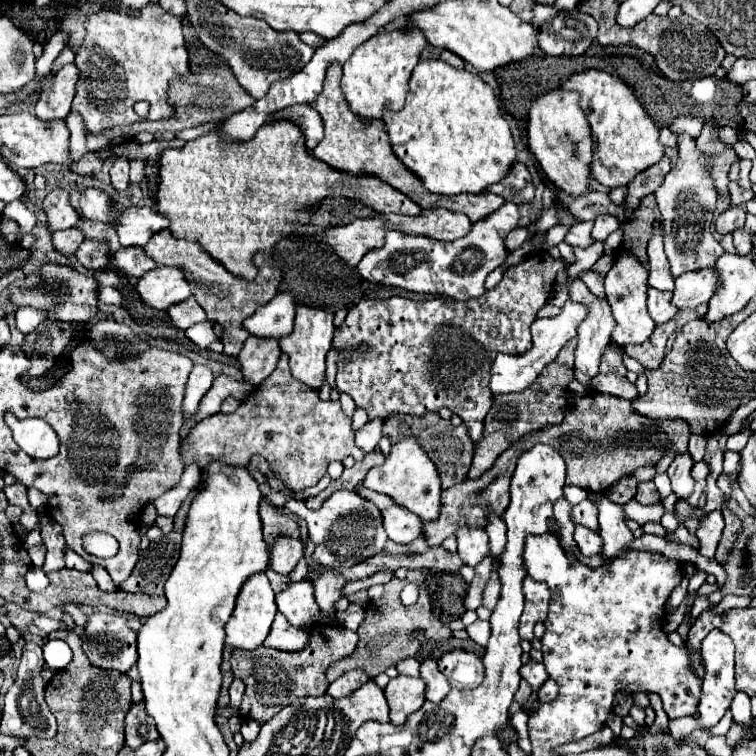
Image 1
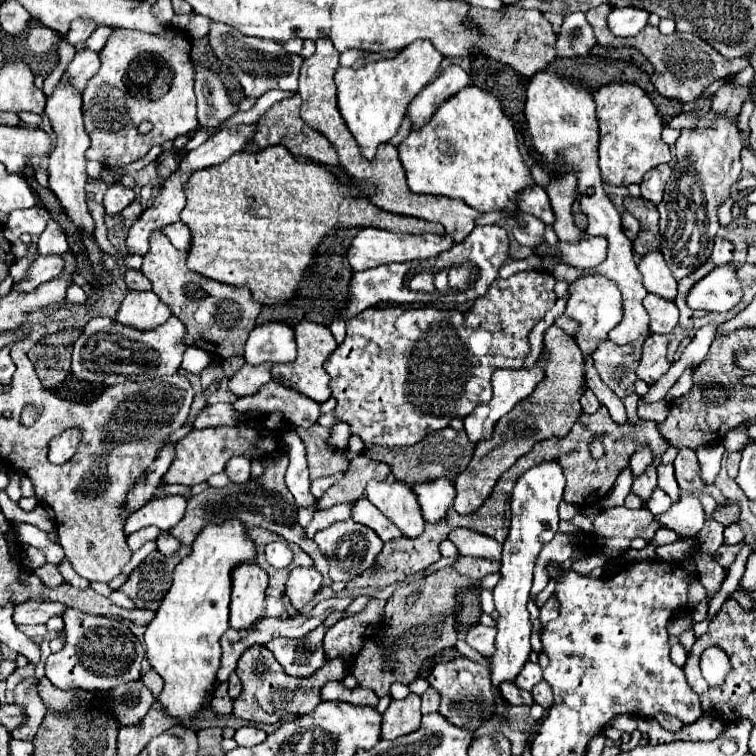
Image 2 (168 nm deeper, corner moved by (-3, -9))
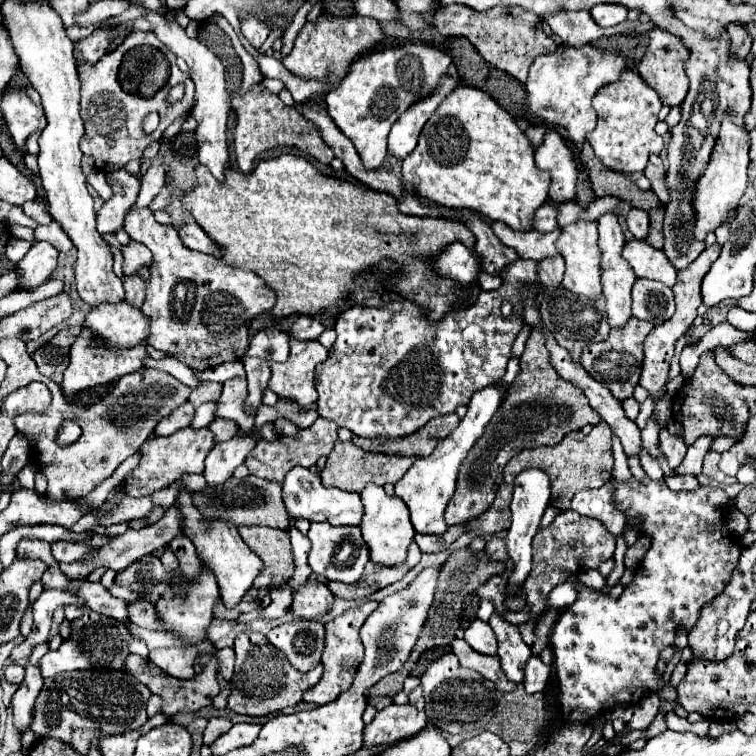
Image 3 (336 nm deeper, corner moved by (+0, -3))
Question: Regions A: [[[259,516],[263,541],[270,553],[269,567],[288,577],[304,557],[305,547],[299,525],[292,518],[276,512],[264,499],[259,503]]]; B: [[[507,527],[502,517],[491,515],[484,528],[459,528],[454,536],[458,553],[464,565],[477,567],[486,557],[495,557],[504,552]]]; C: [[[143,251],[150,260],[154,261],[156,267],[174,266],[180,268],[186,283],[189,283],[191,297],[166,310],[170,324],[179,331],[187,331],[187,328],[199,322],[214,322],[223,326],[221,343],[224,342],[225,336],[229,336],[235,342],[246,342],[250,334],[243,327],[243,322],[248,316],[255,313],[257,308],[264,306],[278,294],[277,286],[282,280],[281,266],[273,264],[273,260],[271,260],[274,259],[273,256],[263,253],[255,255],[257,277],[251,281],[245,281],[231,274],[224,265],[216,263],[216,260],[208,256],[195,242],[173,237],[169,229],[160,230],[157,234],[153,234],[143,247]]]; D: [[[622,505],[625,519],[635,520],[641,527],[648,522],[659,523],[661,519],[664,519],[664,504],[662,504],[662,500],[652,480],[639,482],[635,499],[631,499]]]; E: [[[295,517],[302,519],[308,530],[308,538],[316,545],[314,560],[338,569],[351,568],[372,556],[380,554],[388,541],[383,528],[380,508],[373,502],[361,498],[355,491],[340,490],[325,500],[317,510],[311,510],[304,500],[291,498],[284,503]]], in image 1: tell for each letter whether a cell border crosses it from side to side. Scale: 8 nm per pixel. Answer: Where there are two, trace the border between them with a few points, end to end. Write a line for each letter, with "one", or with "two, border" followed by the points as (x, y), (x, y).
A: two, border (301, 541), (298, 538), (282, 536), (269, 552)
B: two, border (484, 528), (483, 530), (488, 535), (489, 553), (491, 555)
C: two, border (192, 294), (193, 299), (204, 312), (206, 320)
D: two, border (633, 499), (644, 504), (661, 502)
E: one

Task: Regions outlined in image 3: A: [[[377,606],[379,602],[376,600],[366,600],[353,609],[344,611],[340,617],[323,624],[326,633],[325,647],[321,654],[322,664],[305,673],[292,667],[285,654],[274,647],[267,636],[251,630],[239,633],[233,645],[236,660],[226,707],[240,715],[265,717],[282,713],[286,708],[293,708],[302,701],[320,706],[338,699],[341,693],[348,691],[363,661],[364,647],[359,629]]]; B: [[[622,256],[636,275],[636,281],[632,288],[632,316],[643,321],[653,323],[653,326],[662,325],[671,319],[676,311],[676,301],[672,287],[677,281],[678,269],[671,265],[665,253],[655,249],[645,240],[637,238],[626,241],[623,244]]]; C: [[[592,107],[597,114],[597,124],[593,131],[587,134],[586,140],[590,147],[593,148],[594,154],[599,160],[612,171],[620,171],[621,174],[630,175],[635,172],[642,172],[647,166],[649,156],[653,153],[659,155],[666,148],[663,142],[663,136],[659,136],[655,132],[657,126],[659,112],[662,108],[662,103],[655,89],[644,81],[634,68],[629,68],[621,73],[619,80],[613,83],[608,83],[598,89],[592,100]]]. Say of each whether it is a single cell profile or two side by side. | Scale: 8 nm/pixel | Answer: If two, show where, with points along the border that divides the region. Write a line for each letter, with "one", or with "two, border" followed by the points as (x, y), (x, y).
A: two, border (322, 664), (323, 669), (320, 677), (301, 695), (302, 700)
B: two, border (636, 278), (643, 277), (660, 280), (671, 288)
C: one

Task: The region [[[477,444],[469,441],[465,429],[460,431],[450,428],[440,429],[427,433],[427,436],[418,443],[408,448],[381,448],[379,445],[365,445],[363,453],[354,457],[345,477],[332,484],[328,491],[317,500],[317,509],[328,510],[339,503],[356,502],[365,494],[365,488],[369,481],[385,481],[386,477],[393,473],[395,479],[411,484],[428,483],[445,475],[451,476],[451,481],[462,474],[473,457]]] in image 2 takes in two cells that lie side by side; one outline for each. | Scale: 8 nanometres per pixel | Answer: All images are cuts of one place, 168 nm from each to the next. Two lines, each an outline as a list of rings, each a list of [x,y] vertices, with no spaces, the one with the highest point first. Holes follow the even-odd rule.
[[[450,428],[427,433],[427,436],[408,448],[381,448],[379,445],[365,445],[363,454],[369,459],[379,461],[391,467],[395,479],[411,484],[428,483],[445,475],[451,476],[451,481],[462,474],[473,457],[477,444],[469,441],[465,429],[460,431]]]
[[[362,453],[351,460],[348,469],[345,470],[345,477],[333,483],[317,500],[317,509],[328,510],[339,503],[350,501],[355,503],[365,494],[369,481],[385,481],[390,473],[390,466],[369,459]]]

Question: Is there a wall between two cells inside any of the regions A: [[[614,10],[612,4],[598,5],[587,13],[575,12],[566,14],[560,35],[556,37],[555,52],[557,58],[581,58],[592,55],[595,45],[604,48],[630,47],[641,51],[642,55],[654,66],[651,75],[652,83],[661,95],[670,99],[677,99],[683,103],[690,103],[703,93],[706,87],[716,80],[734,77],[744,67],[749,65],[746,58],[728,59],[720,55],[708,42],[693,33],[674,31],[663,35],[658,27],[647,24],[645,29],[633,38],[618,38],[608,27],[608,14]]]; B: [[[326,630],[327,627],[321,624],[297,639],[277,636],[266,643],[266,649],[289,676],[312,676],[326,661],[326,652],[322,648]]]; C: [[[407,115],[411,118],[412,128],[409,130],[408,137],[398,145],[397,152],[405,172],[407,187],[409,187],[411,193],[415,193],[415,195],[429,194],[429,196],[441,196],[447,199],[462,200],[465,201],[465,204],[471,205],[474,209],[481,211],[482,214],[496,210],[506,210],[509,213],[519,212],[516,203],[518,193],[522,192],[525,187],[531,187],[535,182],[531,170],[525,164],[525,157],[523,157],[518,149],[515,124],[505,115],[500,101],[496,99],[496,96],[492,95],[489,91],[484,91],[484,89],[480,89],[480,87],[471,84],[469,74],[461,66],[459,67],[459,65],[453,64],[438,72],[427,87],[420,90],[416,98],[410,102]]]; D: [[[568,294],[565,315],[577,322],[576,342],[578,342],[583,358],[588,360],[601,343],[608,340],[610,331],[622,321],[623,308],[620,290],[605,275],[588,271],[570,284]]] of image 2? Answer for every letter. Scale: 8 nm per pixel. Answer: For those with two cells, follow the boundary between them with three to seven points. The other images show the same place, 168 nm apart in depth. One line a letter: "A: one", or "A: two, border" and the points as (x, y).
A: two, border (585, 13), (585, 19), (591, 26), (597, 43)
B: one
C: two, border (470, 84), (463, 86), (444, 100), (428, 120), (412, 128)
D: one

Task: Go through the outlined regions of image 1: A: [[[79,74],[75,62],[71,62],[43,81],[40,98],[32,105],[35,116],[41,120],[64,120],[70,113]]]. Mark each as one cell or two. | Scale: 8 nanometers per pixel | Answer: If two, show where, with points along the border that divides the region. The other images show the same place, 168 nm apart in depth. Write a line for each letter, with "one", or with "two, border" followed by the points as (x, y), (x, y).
A: one

